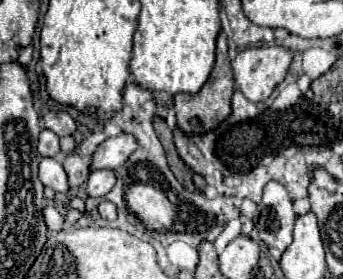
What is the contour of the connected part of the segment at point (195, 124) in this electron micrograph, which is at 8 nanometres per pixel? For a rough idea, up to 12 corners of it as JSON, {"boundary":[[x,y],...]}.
{"boundary":[[224,31],[194,95],[176,93],[178,127],[206,133],[230,115],[234,77]]}

